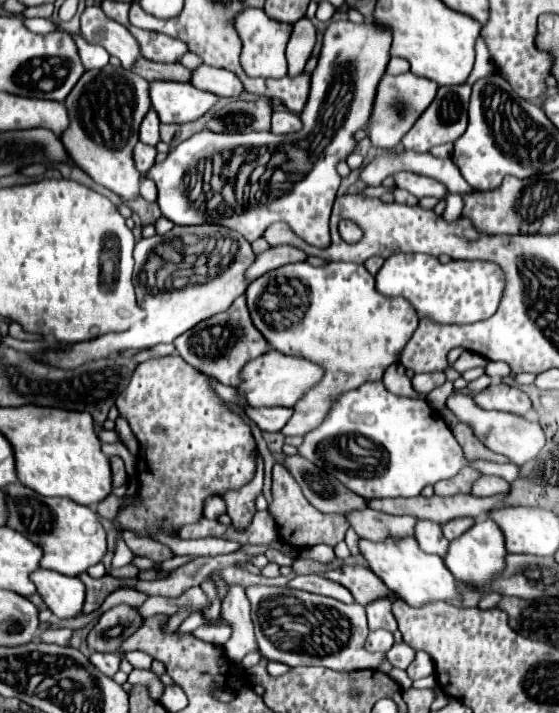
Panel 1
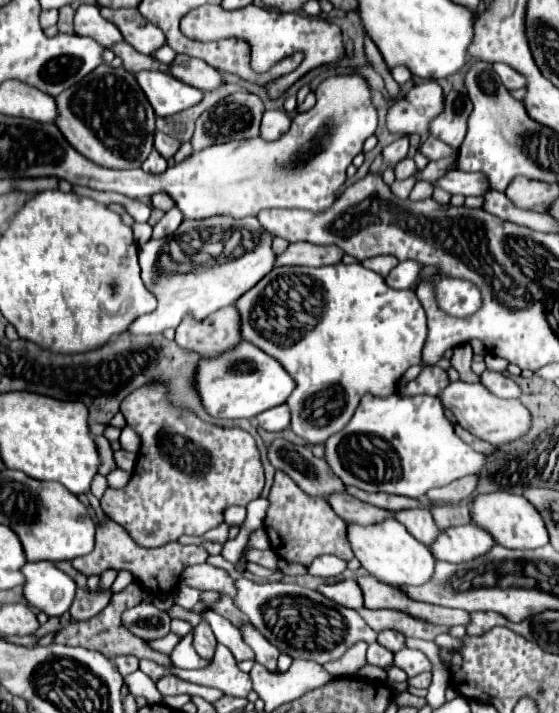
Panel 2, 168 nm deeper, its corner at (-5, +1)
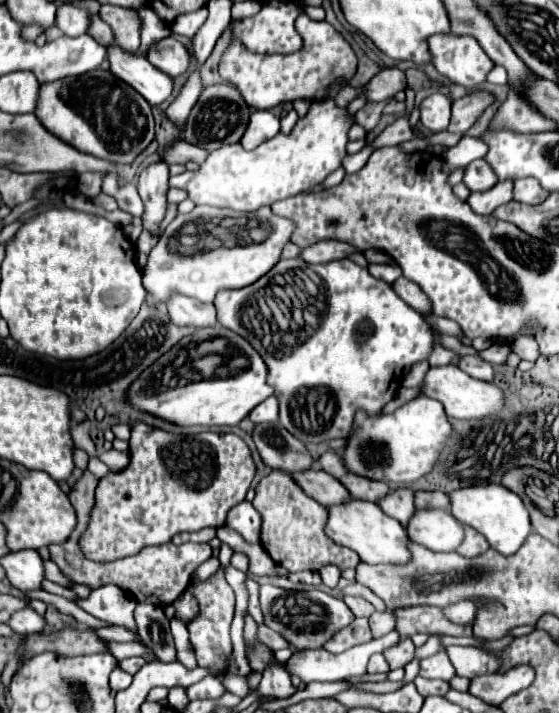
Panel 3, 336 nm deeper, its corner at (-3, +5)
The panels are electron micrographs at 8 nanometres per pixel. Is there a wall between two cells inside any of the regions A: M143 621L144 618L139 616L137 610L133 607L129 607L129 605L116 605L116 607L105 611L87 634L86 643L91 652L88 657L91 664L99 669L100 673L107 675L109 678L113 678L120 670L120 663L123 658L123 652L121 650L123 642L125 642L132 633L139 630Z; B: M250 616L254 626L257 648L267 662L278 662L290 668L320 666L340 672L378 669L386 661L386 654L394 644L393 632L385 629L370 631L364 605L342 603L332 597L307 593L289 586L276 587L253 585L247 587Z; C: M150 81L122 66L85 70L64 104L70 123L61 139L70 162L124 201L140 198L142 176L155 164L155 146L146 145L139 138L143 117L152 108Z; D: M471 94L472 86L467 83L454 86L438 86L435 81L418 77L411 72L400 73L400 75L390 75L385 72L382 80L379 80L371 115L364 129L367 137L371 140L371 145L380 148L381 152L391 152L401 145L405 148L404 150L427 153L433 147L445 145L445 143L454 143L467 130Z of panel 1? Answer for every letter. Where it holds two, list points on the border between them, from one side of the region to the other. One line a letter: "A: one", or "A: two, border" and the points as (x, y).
A: two, border (91, 653), (93, 651), (108, 651), (122, 655)
B: two, border (370, 631), (363, 642), (363, 646), (368, 651), (386, 653)
C: two, border (140, 140), (133, 146), (131, 155), (134, 167), (142, 175)
D: two, border (438, 86), (430, 103), (402, 136), (400, 144)

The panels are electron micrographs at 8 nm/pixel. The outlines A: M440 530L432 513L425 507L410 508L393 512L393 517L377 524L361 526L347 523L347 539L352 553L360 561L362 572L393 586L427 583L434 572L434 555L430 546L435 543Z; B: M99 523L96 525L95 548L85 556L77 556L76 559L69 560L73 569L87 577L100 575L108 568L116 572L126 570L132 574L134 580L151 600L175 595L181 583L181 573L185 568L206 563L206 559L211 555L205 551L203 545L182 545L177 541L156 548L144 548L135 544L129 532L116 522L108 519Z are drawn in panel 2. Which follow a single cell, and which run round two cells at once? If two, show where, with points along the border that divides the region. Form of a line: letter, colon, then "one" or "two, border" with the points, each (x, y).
A: two, border (392, 517), (412, 536), (429, 547)
B: one

